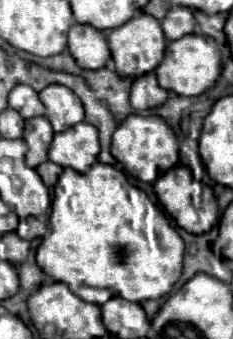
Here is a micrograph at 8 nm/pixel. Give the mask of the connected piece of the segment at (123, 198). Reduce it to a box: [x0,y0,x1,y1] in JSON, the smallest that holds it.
[36,162,184,306]

